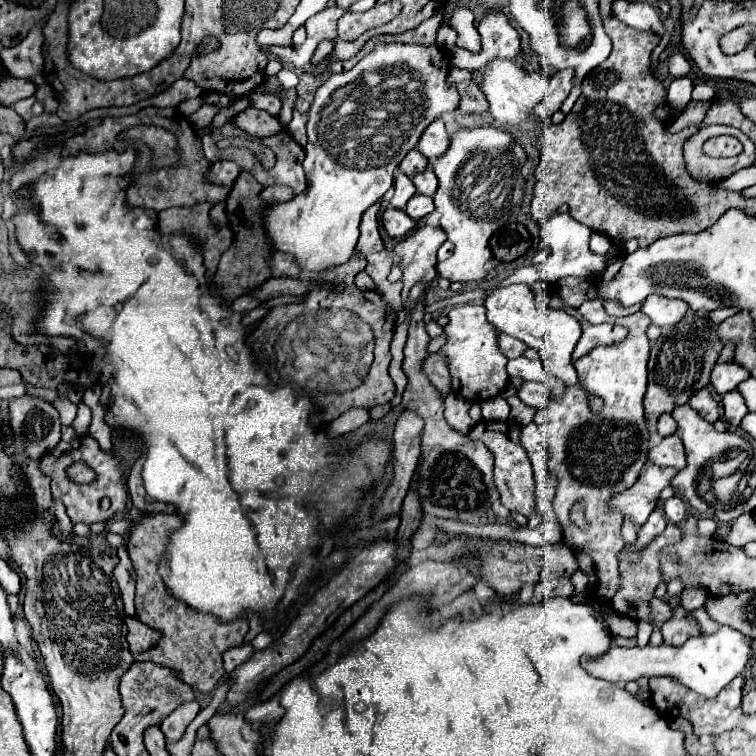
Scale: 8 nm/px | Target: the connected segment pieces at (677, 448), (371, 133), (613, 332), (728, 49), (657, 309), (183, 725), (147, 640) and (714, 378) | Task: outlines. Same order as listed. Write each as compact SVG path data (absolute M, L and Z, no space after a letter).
M671 434L661 440L659 446L651 448L647 458L655 466L673 466L677 470L685 468L685 452L683 452L683 442L677 434Z
M379 44L371 54L367 54L355 68L351 68L349 72L343 72L343 74L331 74L325 84L321 84L317 88L317 94L315 94L315 100L309 108L309 122L307 122L307 144L305 144L305 160L303 160L303 168L305 168L305 174L307 174L307 180L309 180L309 188L307 192L295 196L293 200L289 202L283 202L283 204L273 204L271 208L267 208L267 236L271 236L271 244L273 248L281 250L281 252L287 252L293 256L295 264L301 268L301 270L311 270L311 272L323 272L323 270L329 270L329 268L335 268L339 264L345 264L353 252L355 252L355 244L357 244L357 238L359 238L359 222L361 222L361 216L363 212L375 204L393 184L393 172L397 170L399 162L407 156L409 150L415 148L421 132L429 126L429 122L433 122L439 114L443 112L453 112L459 104L459 92L451 86L445 84L445 78L447 78L447 72L449 72L449 52L447 50L439 50L437 46L419 46L419 44Z
M567 308L567 312L573 314L579 320L581 328L583 328L583 336L579 338L579 342L577 342L577 346L571 354L573 362L577 362L581 356L585 356L595 346L618 343L627 336L627 328L623 328L623 326L615 326L615 324L597 324L597 326L593 326L577 310Z
M739 28L721 38L721 50L725 54L737 54L739 52Z
M649 296L641 308L655 326L675 326L683 316L685 312L689 310L687 302L683 300L671 300L671 298L665 298L665 296Z
M197 700L185 702L185 704L181 704L177 710L173 710L173 712L163 720L163 724L161 724L161 730L163 730L165 738L167 738L169 742L181 740L183 734L185 734L185 730L187 730L187 726L195 720L195 716L199 714L199 710L201 710L201 708L199 708Z
M129 616L127 620L127 642L129 642L129 650L133 654L139 654L139 652L145 652L149 648L153 648L159 640L161 640L161 632L143 624L139 618L135 616Z
M733 362L729 364L715 364L713 372L711 372L711 386L715 388L717 394L725 394L737 388L737 384L741 384L743 380L749 378L749 372Z

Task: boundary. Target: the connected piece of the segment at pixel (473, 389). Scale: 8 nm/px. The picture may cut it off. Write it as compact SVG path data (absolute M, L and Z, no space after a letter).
M463 304L449 310L449 324L445 326L447 342L439 350L451 372L451 388L457 396L471 402L483 402L499 396L507 386L509 376L505 370L507 358L497 348L497 330L485 318L485 308L479 304Z

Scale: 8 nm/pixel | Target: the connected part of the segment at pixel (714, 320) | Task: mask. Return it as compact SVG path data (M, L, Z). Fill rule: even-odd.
M735 306L719 308L717 310L713 310L713 312L709 312L709 314L705 314L705 316L703 316L703 320L707 320L709 324L719 324L719 322L723 322L725 318L729 318L729 316L733 316L738 312L739 310Z

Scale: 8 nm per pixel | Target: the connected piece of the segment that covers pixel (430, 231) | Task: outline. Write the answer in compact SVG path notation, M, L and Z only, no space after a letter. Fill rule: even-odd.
M423 226L393 248L393 254L399 256L399 268L403 270L403 302L409 302L409 292L417 282L425 282L429 290L435 280L437 248L445 240L447 234L443 234L439 226Z

